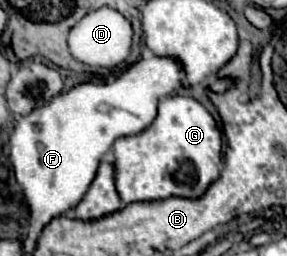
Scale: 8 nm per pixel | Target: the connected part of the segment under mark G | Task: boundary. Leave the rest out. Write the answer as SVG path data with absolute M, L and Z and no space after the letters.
M191 96L159 100L155 120L137 134L115 140L115 186L125 204L169 196L199 198L219 178L223 136L209 110Z

